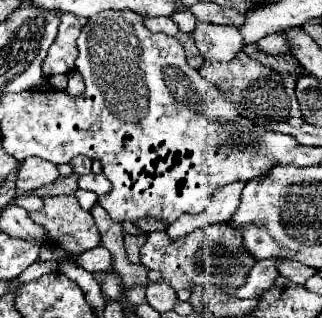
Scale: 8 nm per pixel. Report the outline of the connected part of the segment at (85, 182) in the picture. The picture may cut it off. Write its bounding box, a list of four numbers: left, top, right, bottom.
[78,173,110,195]

